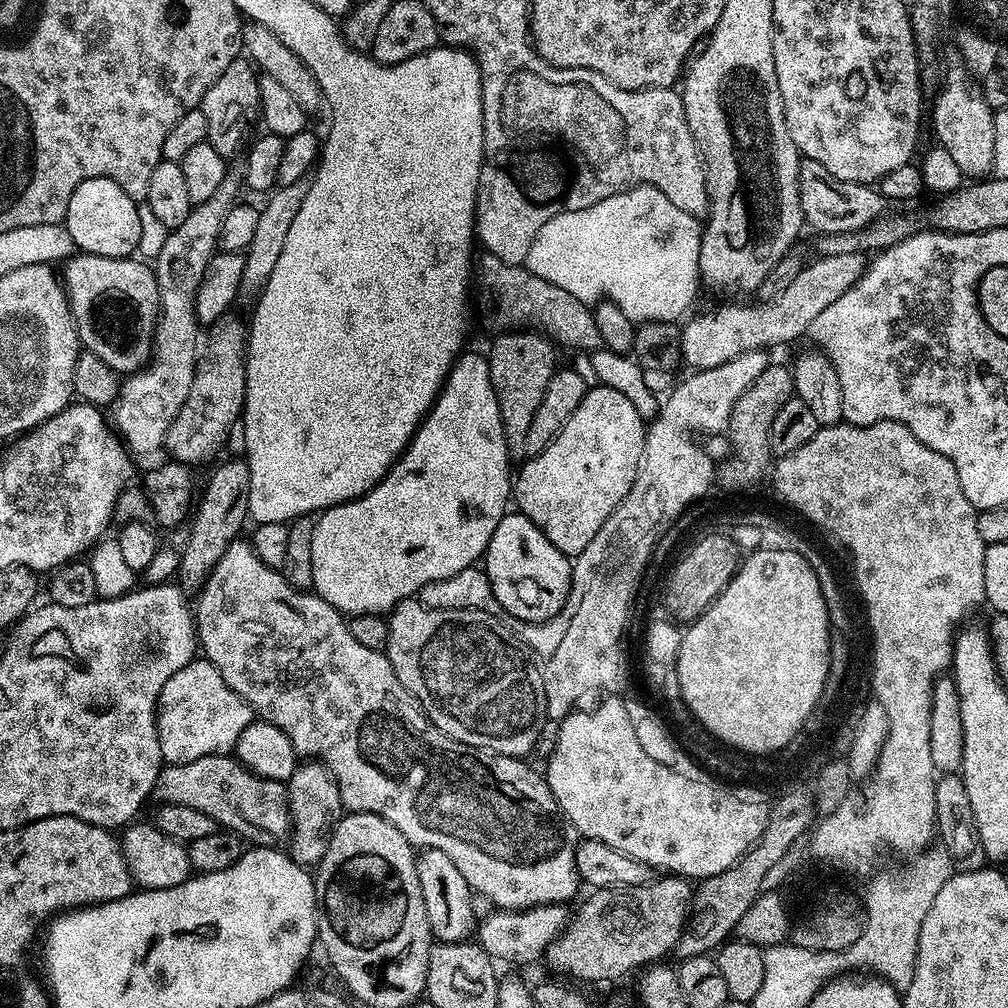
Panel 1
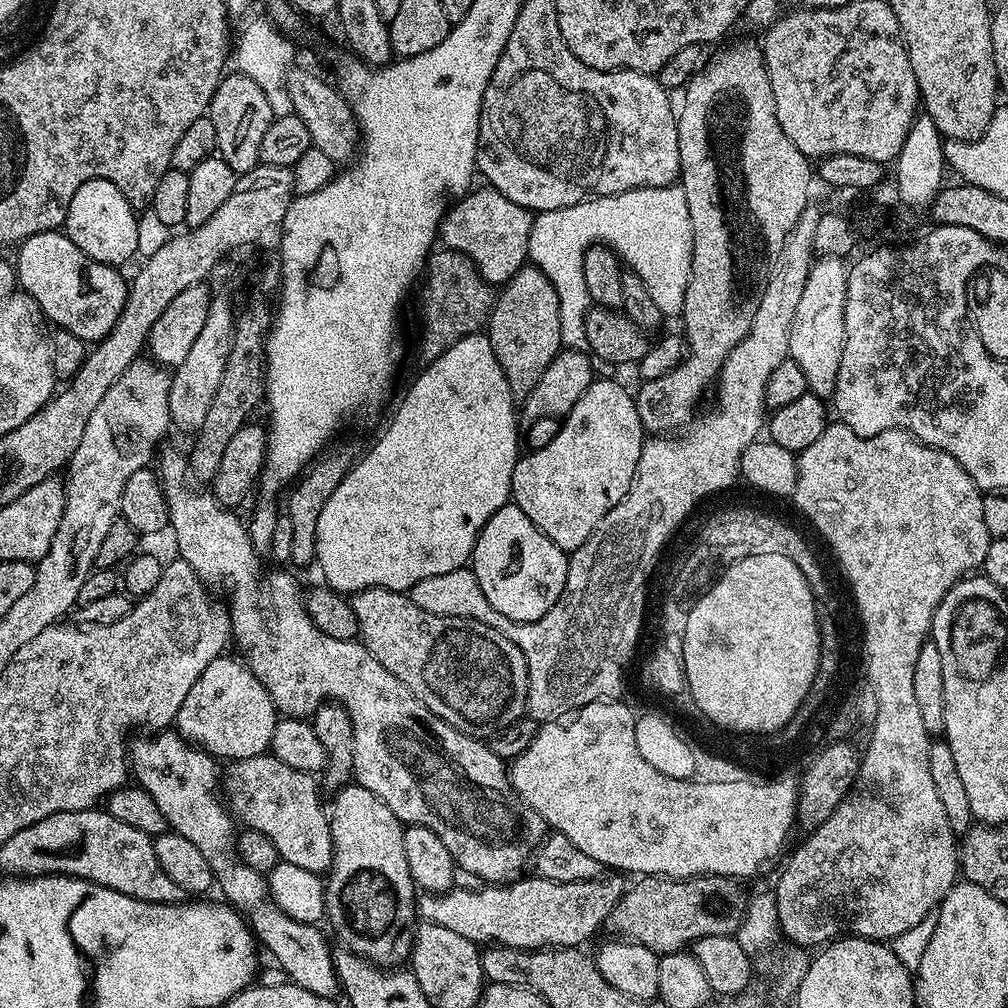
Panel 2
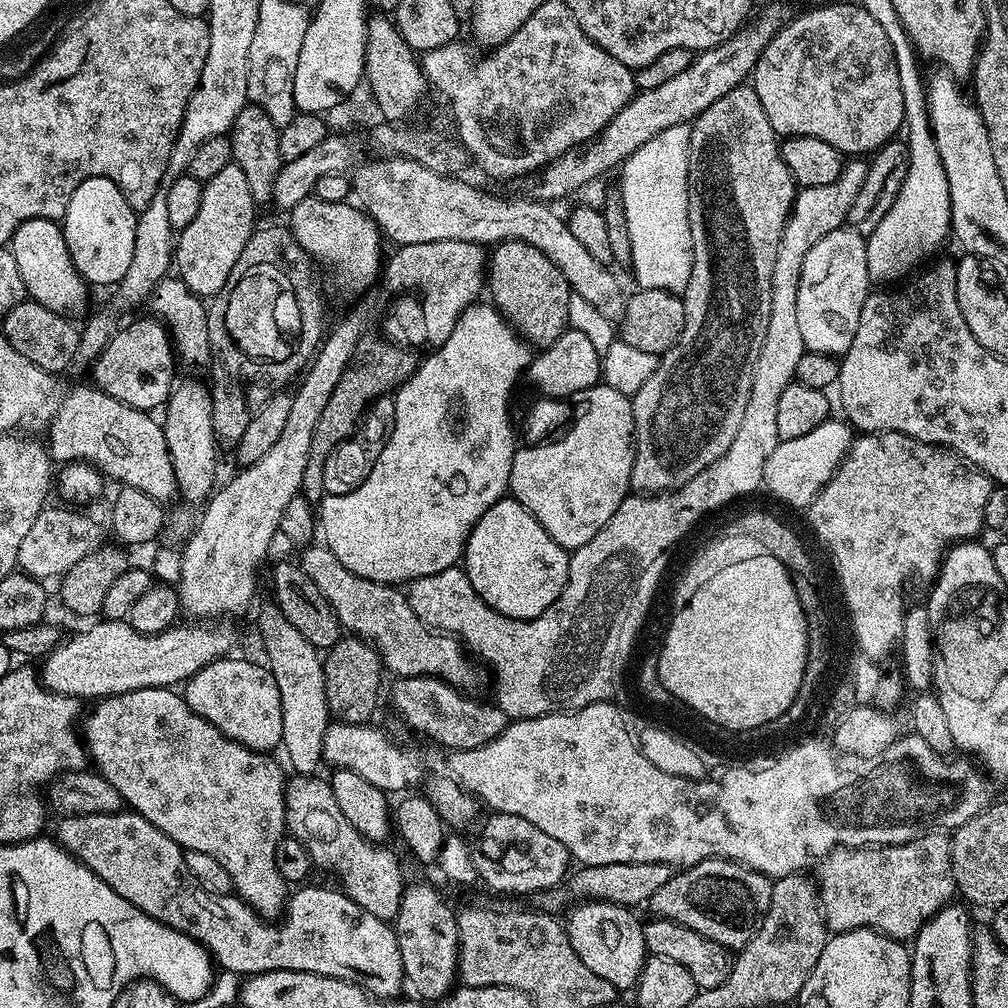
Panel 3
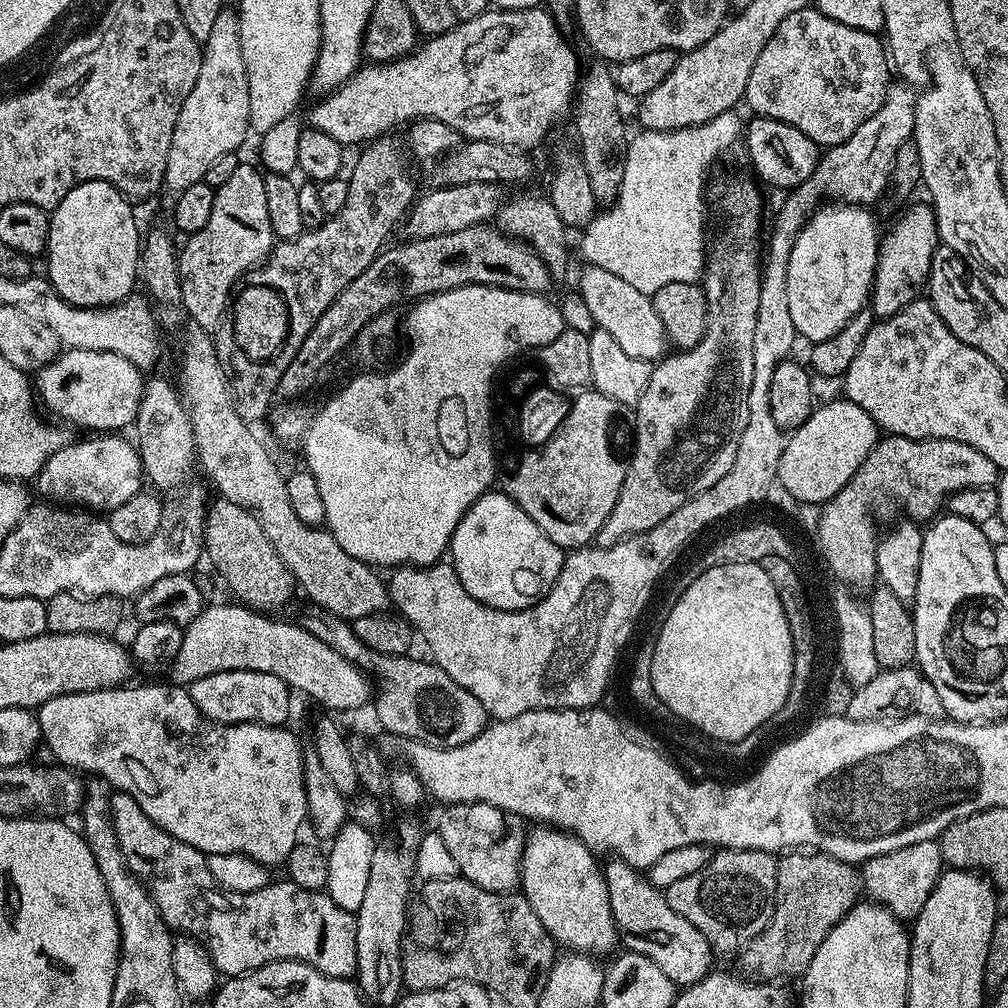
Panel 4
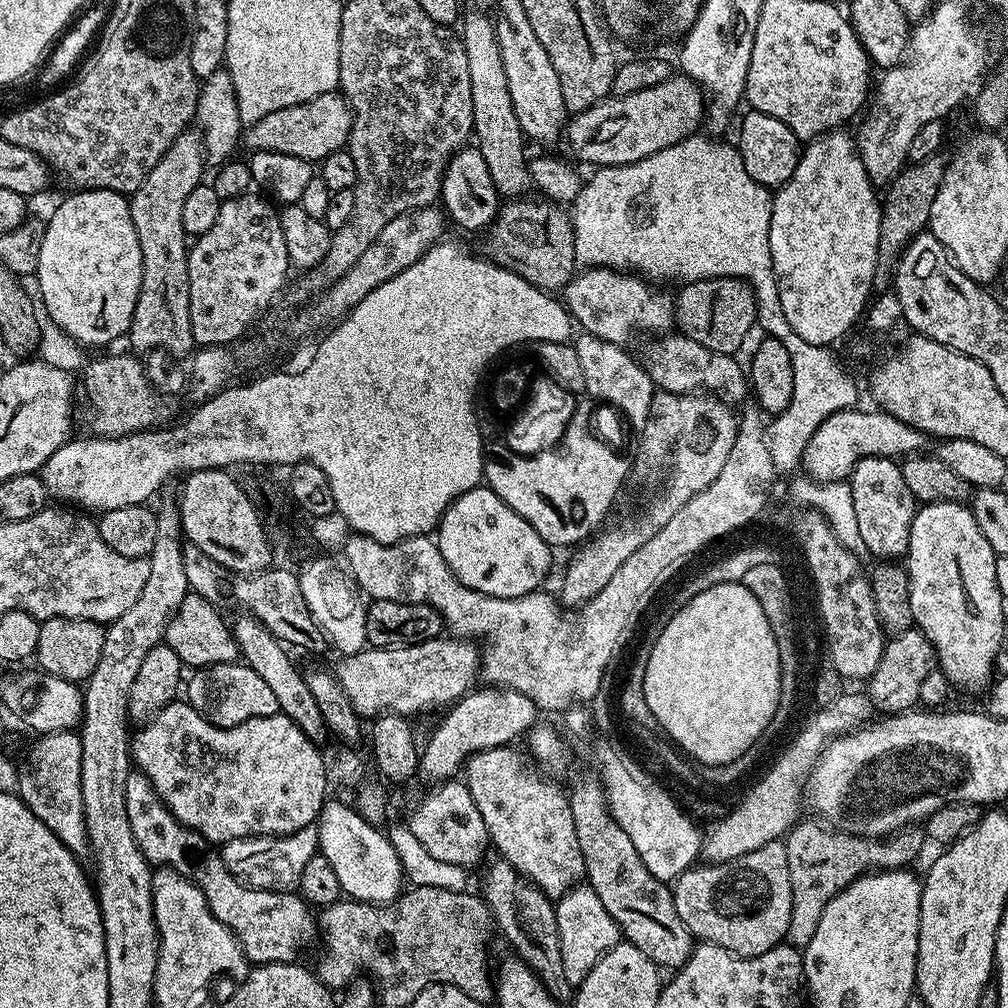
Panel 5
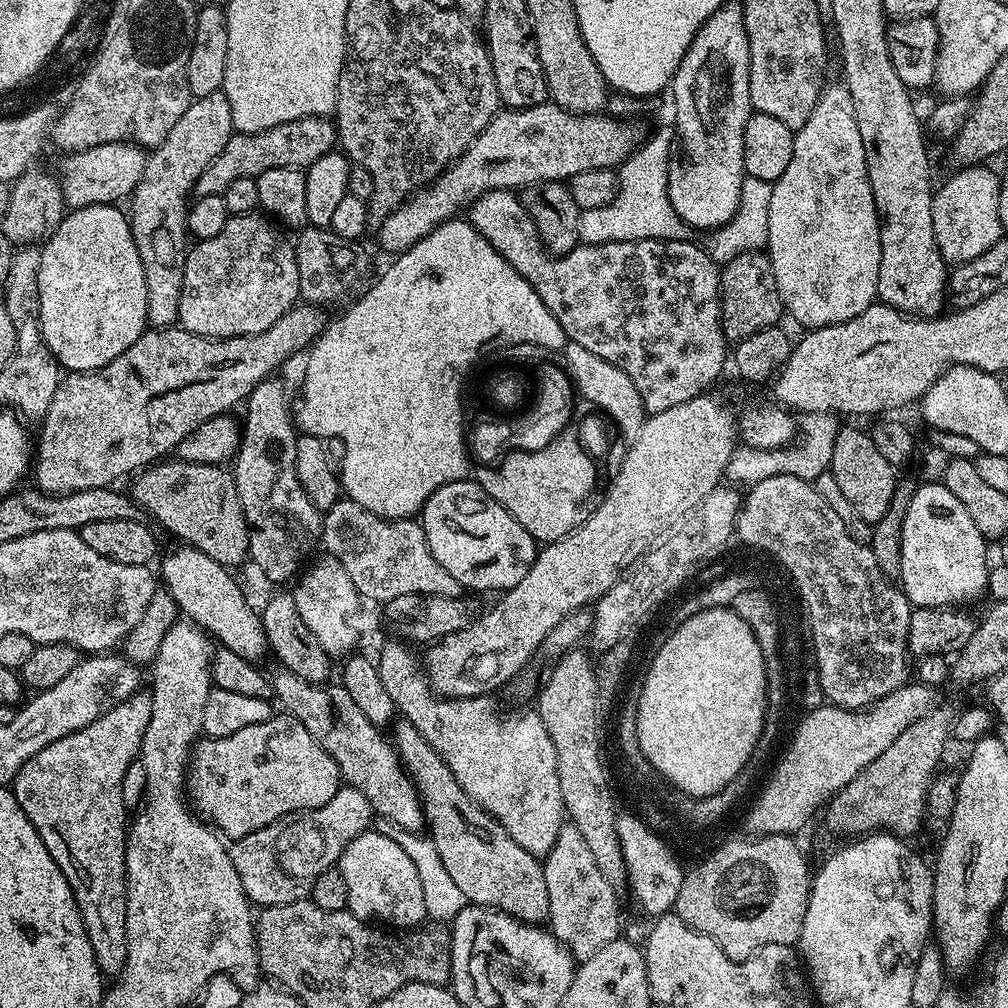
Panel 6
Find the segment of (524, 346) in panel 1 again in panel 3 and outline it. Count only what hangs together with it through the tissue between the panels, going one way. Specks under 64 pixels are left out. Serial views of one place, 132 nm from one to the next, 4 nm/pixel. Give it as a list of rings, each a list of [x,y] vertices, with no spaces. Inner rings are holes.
[[[504,240],[491,249],[490,267],[486,272],[486,288],[489,293],[492,291],[490,300],[494,307],[529,345],[537,349],[549,348],[569,327],[568,315],[573,290],[566,282],[562,270],[558,270],[558,266],[554,266],[554,262],[550,262],[550,258],[542,254],[542,250],[530,246],[530,242]]]

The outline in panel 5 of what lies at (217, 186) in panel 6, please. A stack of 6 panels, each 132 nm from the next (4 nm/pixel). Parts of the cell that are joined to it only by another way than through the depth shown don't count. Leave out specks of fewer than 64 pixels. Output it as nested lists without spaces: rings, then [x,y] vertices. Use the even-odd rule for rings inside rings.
[[[339,91],[318,94],[310,102],[298,102],[298,106],[286,106],[258,118],[242,132],[243,147],[252,152],[277,152],[309,162],[325,160],[330,154],[341,151],[347,145],[352,129],[352,109]]]

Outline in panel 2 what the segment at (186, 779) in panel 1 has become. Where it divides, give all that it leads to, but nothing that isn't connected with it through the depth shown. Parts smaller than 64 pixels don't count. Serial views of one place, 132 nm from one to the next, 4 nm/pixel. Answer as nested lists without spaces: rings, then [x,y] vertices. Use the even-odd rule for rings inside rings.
[[[265,754],[229,763],[222,784],[225,789],[228,787],[226,800],[234,809],[239,823],[245,829],[266,834],[266,838],[274,842],[276,853],[283,863],[302,866],[302,870],[310,870],[317,874],[327,873],[332,866],[332,826],[326,800],[320,797],[321,785],[313,773],[294,770],[294,766],[286,766],[286,762],[282,762],[276,756]]]

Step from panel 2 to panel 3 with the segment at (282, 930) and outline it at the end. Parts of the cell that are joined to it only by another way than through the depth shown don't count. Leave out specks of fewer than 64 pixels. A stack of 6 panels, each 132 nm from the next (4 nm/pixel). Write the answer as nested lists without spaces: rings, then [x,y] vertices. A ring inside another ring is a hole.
[[[143,688],[133,692],[123,692],[117,696],[105,696],[93,704],[96,705],[93,706],[92,713],[89,716],[87,713],[82,720],[82,739],[91,763],[92,760],[96,763],[93,764],[95,771],[104,776],[106,782],[110,782],[110,786],[114,786],[114,790],[118,790],[118,794],[122,794],[125,805],[131,811],[137,812],[142,818],[146,818],[151,824],[158,826],[158,830],[162,830],[162,834],[169,836],[174,843],[187,851],[210,854],[210,858],[215,858],[226,869],[226,874],[230,874],[235,895],[246,901],[254,909],[257,916],[275,921],[283,913],[284,905],[287,904],[290,895],[290,885],[282,878],[276,861],[276,847],[281,844],[286,835],[284,822],[286,818],[286,810],[284,809],[286,775],[284,776],[279,762],[275,760],[275,755],[267,752],[255,752],[245,744],[239,744],[226,738],[226,734],[222,734],[217,728],[210,726],[210,722],[206,722],[206,718],[199,716],[184,701],[183,695],[172,688]]]

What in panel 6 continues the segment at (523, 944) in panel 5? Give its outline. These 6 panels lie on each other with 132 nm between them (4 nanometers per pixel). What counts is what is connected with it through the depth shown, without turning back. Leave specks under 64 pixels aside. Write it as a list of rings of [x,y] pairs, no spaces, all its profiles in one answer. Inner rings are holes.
[[[400,718],[391,725],[390,740],[400,763],[404,765],[404,771],[420,794],[430,839],[445,863],[450,878],[461,888],[465,901],[479,904],[482,908],[497,908],[499,912],[510,914],[527,924],[543,925],[550,914],[550,893],[546,890],[546,874],[541,857],[530,854],[530,850],[522,850],[522,846],[518,846],[510,834],[506,834],[503,826],[489,812],[482,810],[482,806],[478,806],[478,802],[474,802],[474,798],[470,798],[462,786],[458,786],[448,763],[437,754],[434,746],[430,746],[430,742],[426,742],[426,738],[422,738],[418,730],[414,730],[409,720]]]

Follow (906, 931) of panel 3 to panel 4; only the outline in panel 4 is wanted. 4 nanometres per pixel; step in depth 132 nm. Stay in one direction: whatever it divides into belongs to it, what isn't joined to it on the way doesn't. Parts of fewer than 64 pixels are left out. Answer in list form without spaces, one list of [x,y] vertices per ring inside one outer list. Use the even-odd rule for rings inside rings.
[[[923,840],[909,848],[899,848],[864,861],[862,888],[869,901],[889,908],[898,919],[911,922],[922,910],[922,906],[926,906],[926,898],[930,898],[930,890],[934,890],[945,868],[939,843],[936,840]]]

